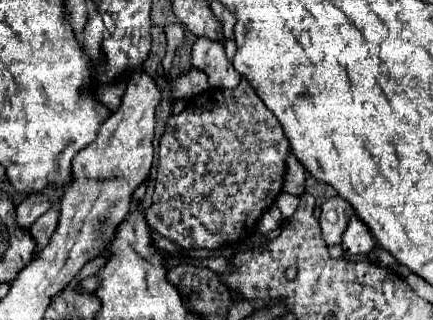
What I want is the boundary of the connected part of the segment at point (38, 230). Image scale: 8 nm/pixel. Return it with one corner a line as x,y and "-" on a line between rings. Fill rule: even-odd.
51,206
41,218
35,220
33,226
29,228
31,236
33,236
35,242
37,242
37,254
39,254
39,250
49,242
51,234
55,232
55,228
57,228
57,218
59,218
59,206

